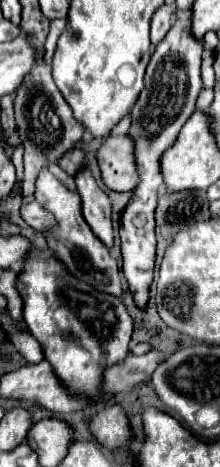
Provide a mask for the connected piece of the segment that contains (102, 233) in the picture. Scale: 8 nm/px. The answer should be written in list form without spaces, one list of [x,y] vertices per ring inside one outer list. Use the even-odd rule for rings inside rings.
[[[83,169],[75,175],[77,191],[81,195],[81,211],[95,233],[95,237],[105,243],[107,249],[113,247],[113,225],[111,225],[111,201],[109,197],[99,189],[95,179],[91,177],[89,169]]]

